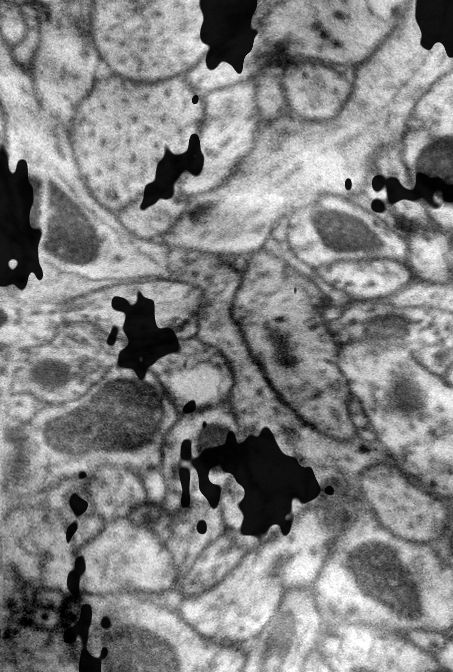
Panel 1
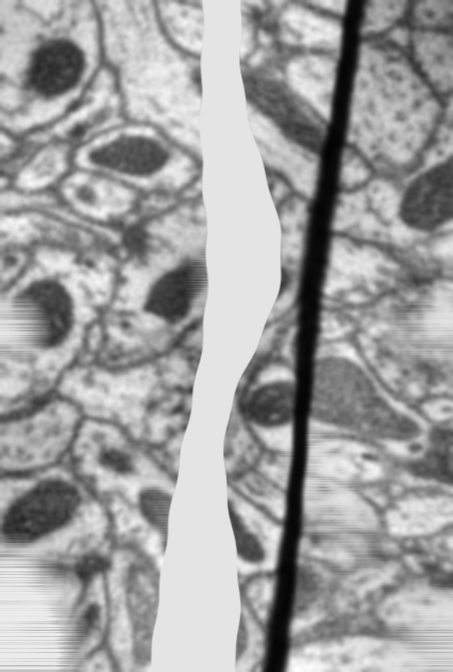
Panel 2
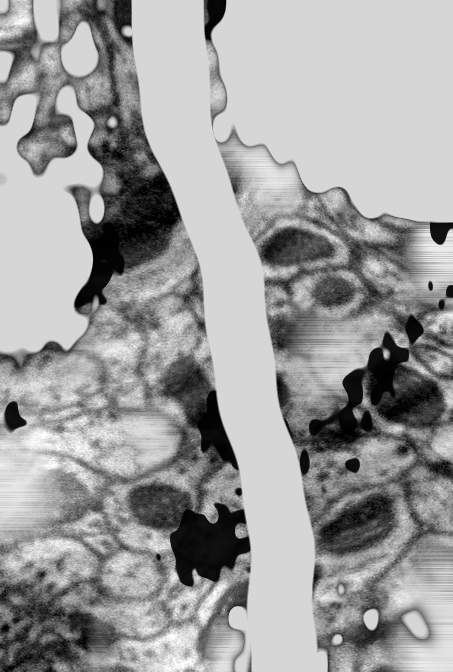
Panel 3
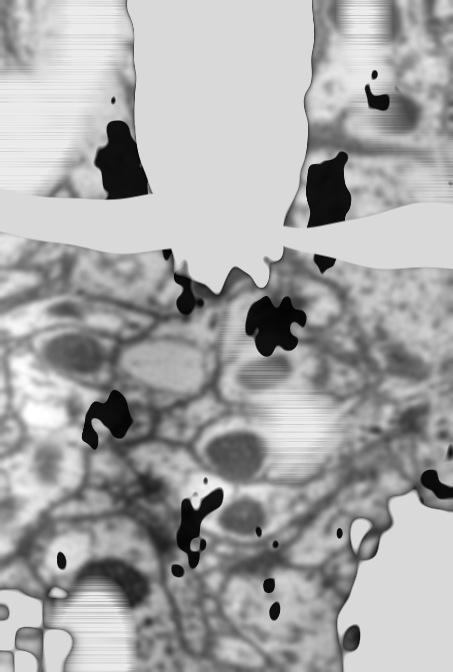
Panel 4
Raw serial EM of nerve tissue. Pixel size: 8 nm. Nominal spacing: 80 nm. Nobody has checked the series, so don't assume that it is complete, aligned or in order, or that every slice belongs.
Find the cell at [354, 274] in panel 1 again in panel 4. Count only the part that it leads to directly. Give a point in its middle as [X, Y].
[79, 354]

